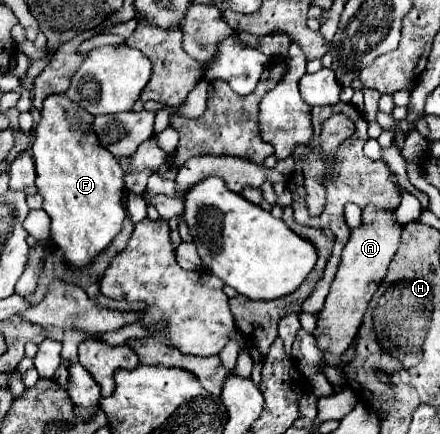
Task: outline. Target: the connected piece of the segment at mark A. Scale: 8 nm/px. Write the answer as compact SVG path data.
M373 205L363 211L363 225L351 231L351 237L341 253L341 263L337 267L335 279L331 283L329 295L323 309L317 313L317 327L313 337L319 351L329 351L333 355L343 355L353 343L359 325L363 321L365 309L377 291L381 279L385 279L387 267L401 241L401 225L395 219L395 211L379 211Z

